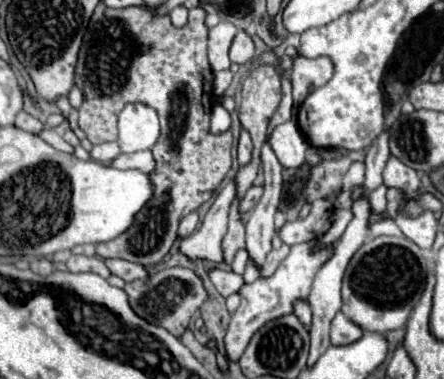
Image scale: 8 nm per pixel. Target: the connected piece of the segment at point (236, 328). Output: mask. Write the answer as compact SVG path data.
M309 240L303 244L295 244L291 246L291 252L287 254L287 258L279 264L279 268L275 270L273 276L269 278L257 278L251 284L245 284L239 290L241 296L241 304L235 310L235 314L231 316L231 324L227 328L227 336L225 336L225 348L227 348L227 356L229 360L239 360L243 350L247 348L251 336L267 322L277 320L285 314L293 312L293 306L297 300L307 300L309 292L311 292L311 284L315 274L319 272L319 268L333 256L333 244L329 246L319 246L317 240Z

